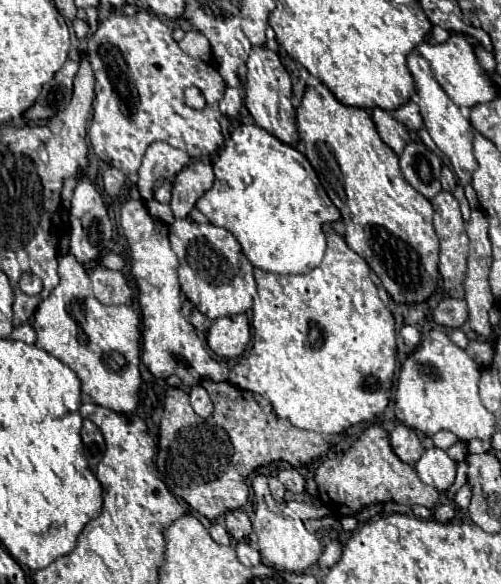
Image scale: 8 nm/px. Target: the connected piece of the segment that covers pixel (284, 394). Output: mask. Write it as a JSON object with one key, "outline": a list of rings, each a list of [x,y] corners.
{"outline":[[[330,233],[326,237],[326,241],[328,241],[328,247],[326,247],[326,255],[324,255],[322,263],[306,275],[276,275],[276,273],[268,273],[268,271],[262,271],[262,269],[254,269],[258,295],[256,295],[254,305],[252,305],[252,329],[254,329],[252,349],[244,357],[244,361],[238,361],[232,367],[230,383],[234,383],[236,387],[242,387],[246,391],[264,395],[272,403],[276,417],[288,419],[294,427],[316,431],[316,433],[322,433],[322,435],[328,437],[328,435],[334,435],[334,433],[342,433],[356,423],[372,421],[376,415],[380,415],[386,409],[388,399],[390,399],[390,391],[392,391],[394,367],[396,367],[396,323],[394,323],[392,311],[378,297],[378,289],[376,289],[374,281],[370,279],[368,263],[358,253],[354,253],[338,233]]]}

